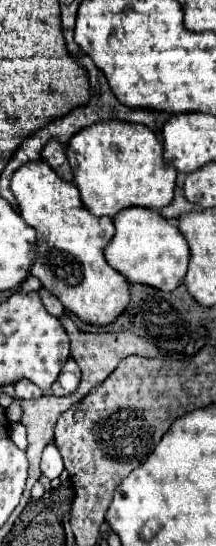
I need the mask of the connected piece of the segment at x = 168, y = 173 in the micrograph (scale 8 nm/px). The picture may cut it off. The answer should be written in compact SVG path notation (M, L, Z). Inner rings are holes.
M108 121L108 123L94 123L74 137L66 145L66 157L74 175L74 185L80 191L84 207L94 215L114 217L124 207L148 207L148 209L162 209L170 205L176 187L176 169L162 161L162 141L158 141L156 133L144 125L122 123L122 121Z

